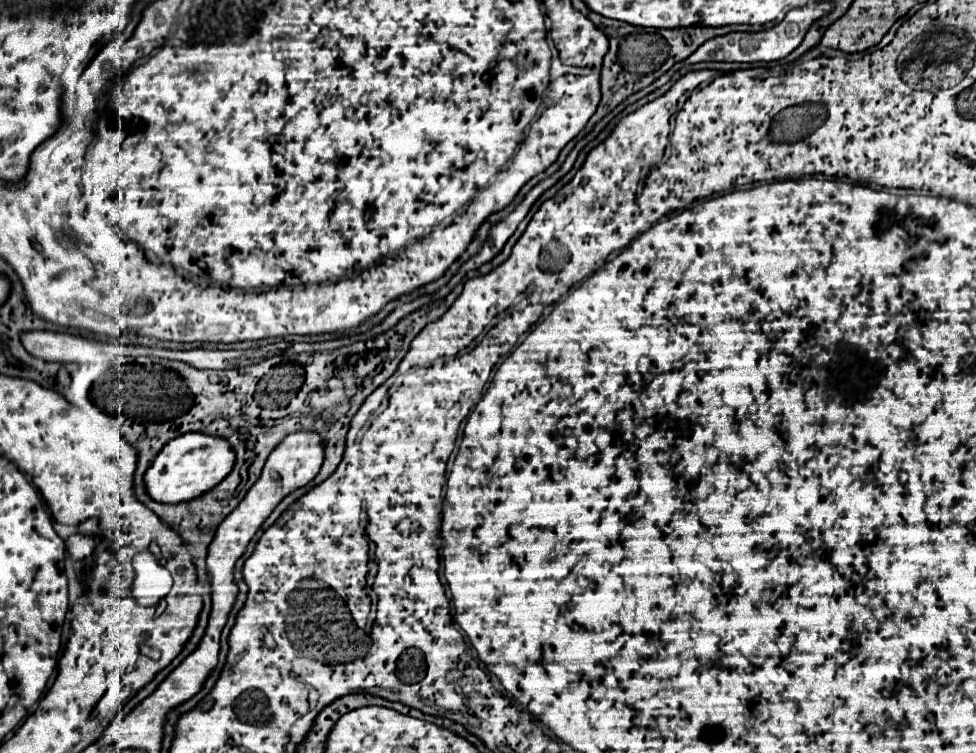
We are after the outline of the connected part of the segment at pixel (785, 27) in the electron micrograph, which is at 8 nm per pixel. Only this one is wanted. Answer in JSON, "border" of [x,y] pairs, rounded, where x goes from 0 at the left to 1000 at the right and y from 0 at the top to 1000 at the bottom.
{"border":[[[831,4],[821,12],[813,12],[806,17],[806,23],[784,41],[778,44],[765,44],[765,41],[751,41],[745,46],[737,46],[728,54],[722,54],[702,84],[714,84],[714,81],[757,81],[757,84],[774,84],[774,81],[796,81],[806,76],[813,65],[819,62],[825,41],[833,28],[847,20],[853,12],[853,4]]]}

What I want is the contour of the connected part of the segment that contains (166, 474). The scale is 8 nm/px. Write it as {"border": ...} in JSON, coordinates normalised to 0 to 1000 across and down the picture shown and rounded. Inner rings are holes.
{"border":[[[190,575],[175,583],[157,610],[155,620],[149,628],[149,647],[155,663],[163,668],[188,668],[204,660],[206,655],[218,649],[226,641],[239,623],[241,602],[231,583],[208,578],[208,575]]]}

